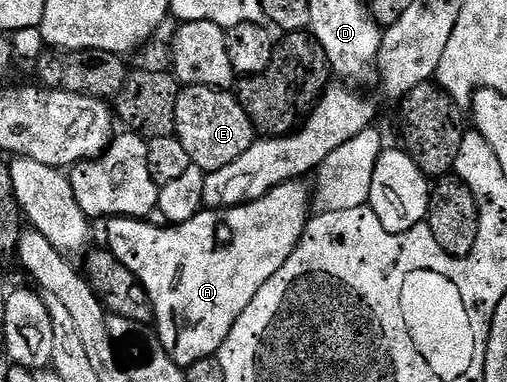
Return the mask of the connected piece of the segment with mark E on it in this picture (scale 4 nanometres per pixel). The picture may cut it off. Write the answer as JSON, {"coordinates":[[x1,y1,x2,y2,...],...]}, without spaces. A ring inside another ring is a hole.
{"coordinates":[[195,84,185,85,179,91,174,128,176,137,188,153,191,165,205,173,214,173,236,162,256,139,256,129,250,115,231,91]]}

